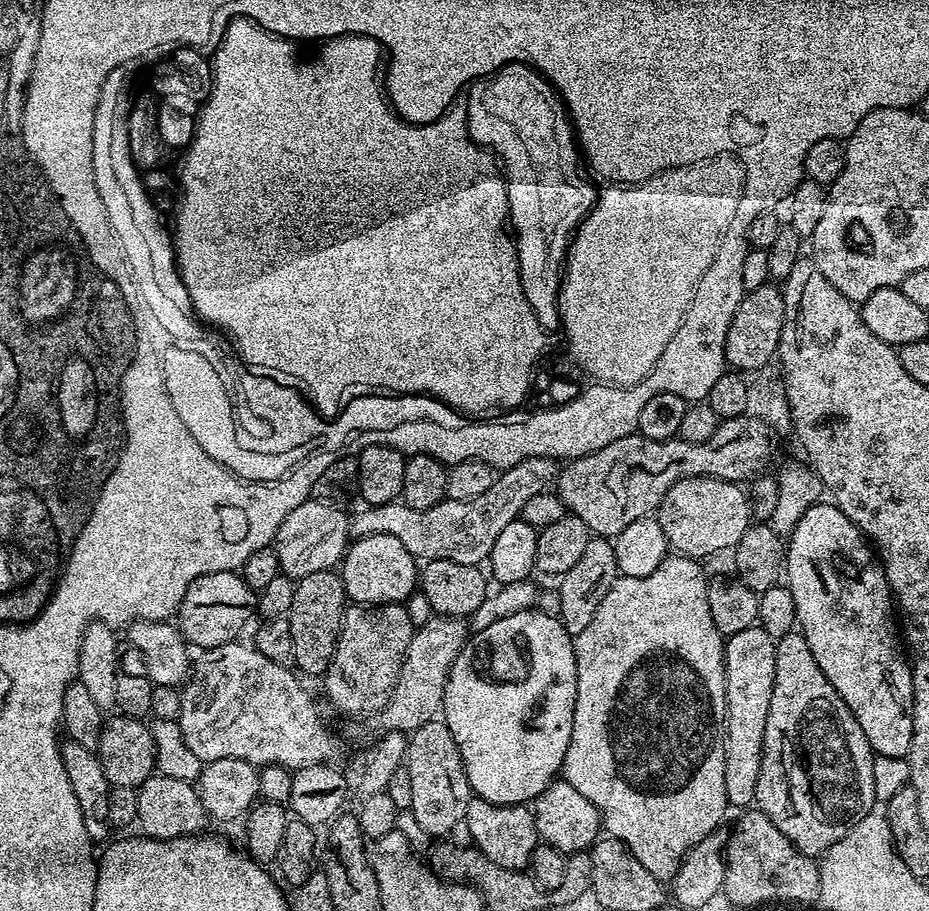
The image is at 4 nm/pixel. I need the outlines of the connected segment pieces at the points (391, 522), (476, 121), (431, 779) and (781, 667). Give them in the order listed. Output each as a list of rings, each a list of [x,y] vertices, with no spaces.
[[[526,458],[518,466],[503,469],[497,475],[494,486],[486,490],[479,498],[469,500],[449,500],[430,506],[430,510],[414,510],[402,502],[394,504],[373,504],[361,507],[357,516],[350,520],[350,532],[353,537],[390,534],[398,538],[415,556],[417,561],[449,560],[463,564],[483,565],[487,561],[498,534],[502,534],[510,522],[521,519],[526,502],[534,494],[545,491],[558,475],[557,461],[550,458]]]
[[[506,64],[491,76],[473,80],[466,103],[470,138],[494,154],[508,181],[508,214],[520,263],[522,294],[526,294],[526,302],[530,302],[530,310],[542,322],[544,331],[555,333],[555,328],[561,327],[560,281],[568,246],[598,195],[580,173],[570,117],[556,89],[526,64]]]
[[[437,718],[426,722],[426,726],[422,726],[418,731],[408,736],[406,767],[410,774],[410,787],[414,793],[411,810],[419,825],[422,826],[423,830],[426,830],[426,834],[432,838],[444,838],[447,837],[444,836],[447,832],[454,831],[456,827],[459,829],[466,814],[468,801],[473,799],[474,793],[468,784],[460,751],[454,742],[454,734],[450,734],[450,730],[444,725],[443,719]]]
[[[799,630],[786,634],[782,639],[777,640],[776,653],[774,654],[774,690],[770,694],[770,714],[766,714],[762,766],[758,774],[758,790],[756,791],[756,804],[759,811],[766,813],[772,827],[782,830],[782,834],[786,834],[786,838],[802,854],[813,858],[823,857],[824,853],[830,850],[830,846],[834,846],[839,840],[846,838],[848,831],[873,811],[875,804],[872,803],[876,800],[876,768],[872,765],[872,760],[874,761],[874,753],[866,734],[862,734],[862,726],[858,726],[854,714],[850,714],[850,710],[846,706],[846,702],[842,702],[838,690],[834,690],[834,686],[830,686],[826,674],[822,674],[818,662],[814,662],[814,654],[810,651],[810,642],[806,642],[806,638]]]

